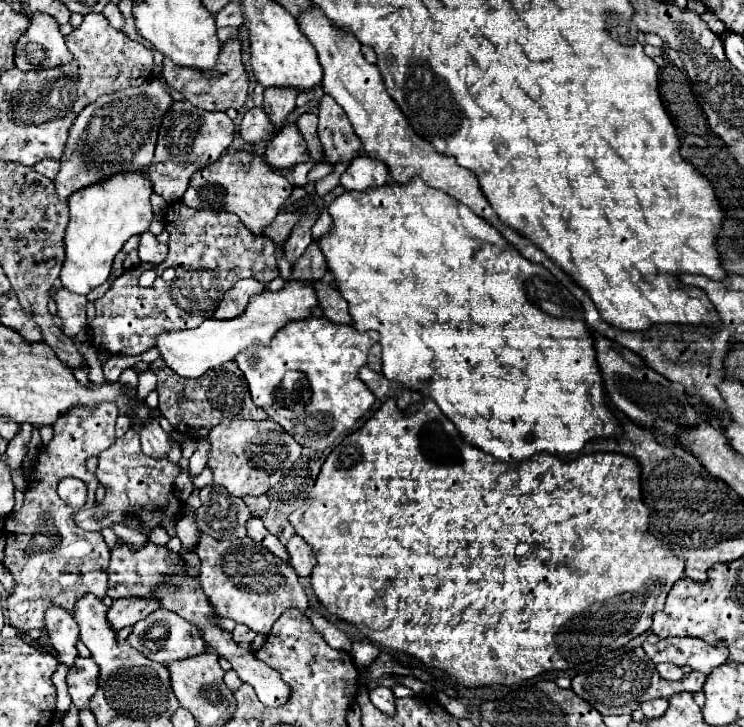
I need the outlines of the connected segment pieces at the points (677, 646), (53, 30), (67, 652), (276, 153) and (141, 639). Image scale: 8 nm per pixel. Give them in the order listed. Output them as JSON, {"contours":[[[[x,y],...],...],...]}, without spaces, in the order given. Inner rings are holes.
{"contours":[[[[666,638],[656,644],[644,642],[642,648],[654,664],[672,662],[676,666],[690,666],[704,674],[710,674],[728,658],[728,648],[724,648],[724,644],[714,648],[700,638]]],[[[22,4],[20,12],[24,16],[30,16],[30,26],[16,42],[16,68],[26,72],[68,64],[72,60],[72,52],[60,34],[58,22],[52,20],[52,16],[28,12],[26,4]]],[[[52,606],[46,612],[46,630],[48,630],[48,636],[52,640],[52,646],[56,648],[58,660],[64,666],[72,668],[72,664],[76,662],[76,656],[78,656],[76,642],[80,638],[76,620],[72,616],[68,616],[66,610]]],[[[286,124],[266,148],[266,162],[274,170],[294,168],[300,162],[308,162],[310,154],[306,150],[306,142],[296,124]]],[[[158,608],[148,618],[136,622],[132,634],[128,636],[128,644],[134,646],[138,652],[142,652],[146,658],[160,662],[164,666],[174,662],[174,660],[184,660],[184,658],[190,658],[190,656],[204,654],[204,650],[208,650],[208,644],[202,638],[200,628],[196,628],[188,620],[176,616],[176,612],[168,612],[166,608]]]]}

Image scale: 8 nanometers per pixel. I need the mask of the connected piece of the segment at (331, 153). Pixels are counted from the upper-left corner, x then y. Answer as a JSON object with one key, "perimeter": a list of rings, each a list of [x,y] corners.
{"perimeter":[[[328,94],[320,102],[320,140],[324,146],[324,158],[330,164],[352,160],[358,156],[362,142],[352,130],[352,124],[342,106]]]}

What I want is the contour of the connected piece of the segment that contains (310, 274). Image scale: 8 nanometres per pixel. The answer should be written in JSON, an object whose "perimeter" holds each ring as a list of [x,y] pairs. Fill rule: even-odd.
{"perimeter":[[[312,242],[296,264],[292,264],[292,280],[322,280],[326,274],[326,262],[316,242]]]}

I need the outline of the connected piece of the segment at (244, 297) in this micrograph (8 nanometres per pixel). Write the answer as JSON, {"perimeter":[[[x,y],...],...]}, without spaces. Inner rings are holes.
{"perimeter":[[[246,278],[246,280],[236,282],[234,288],[220,302],[218,310],[214,312],[214,318],[230,320],[232,316],[240,316],[240,312],[244,312],[244,308],[248,306],[250,296],[256,296],[260,292],[264,292],[264,286],[254,278]]]}

